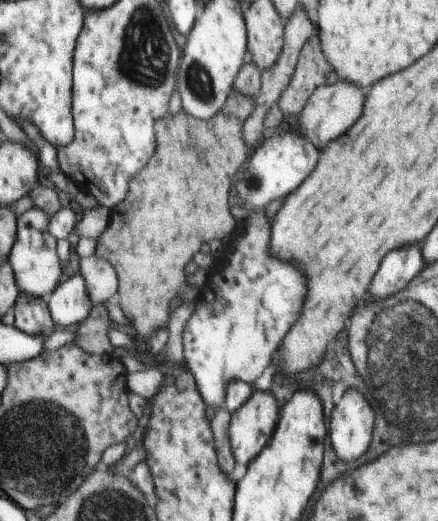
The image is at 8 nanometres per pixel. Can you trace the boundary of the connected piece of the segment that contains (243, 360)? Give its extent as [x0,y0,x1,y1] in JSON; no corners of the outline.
[182,209,306,410]

